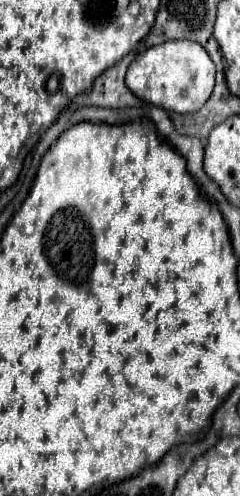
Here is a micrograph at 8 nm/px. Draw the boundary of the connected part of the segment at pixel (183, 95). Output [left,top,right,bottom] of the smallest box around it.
[126,39,216,113]

